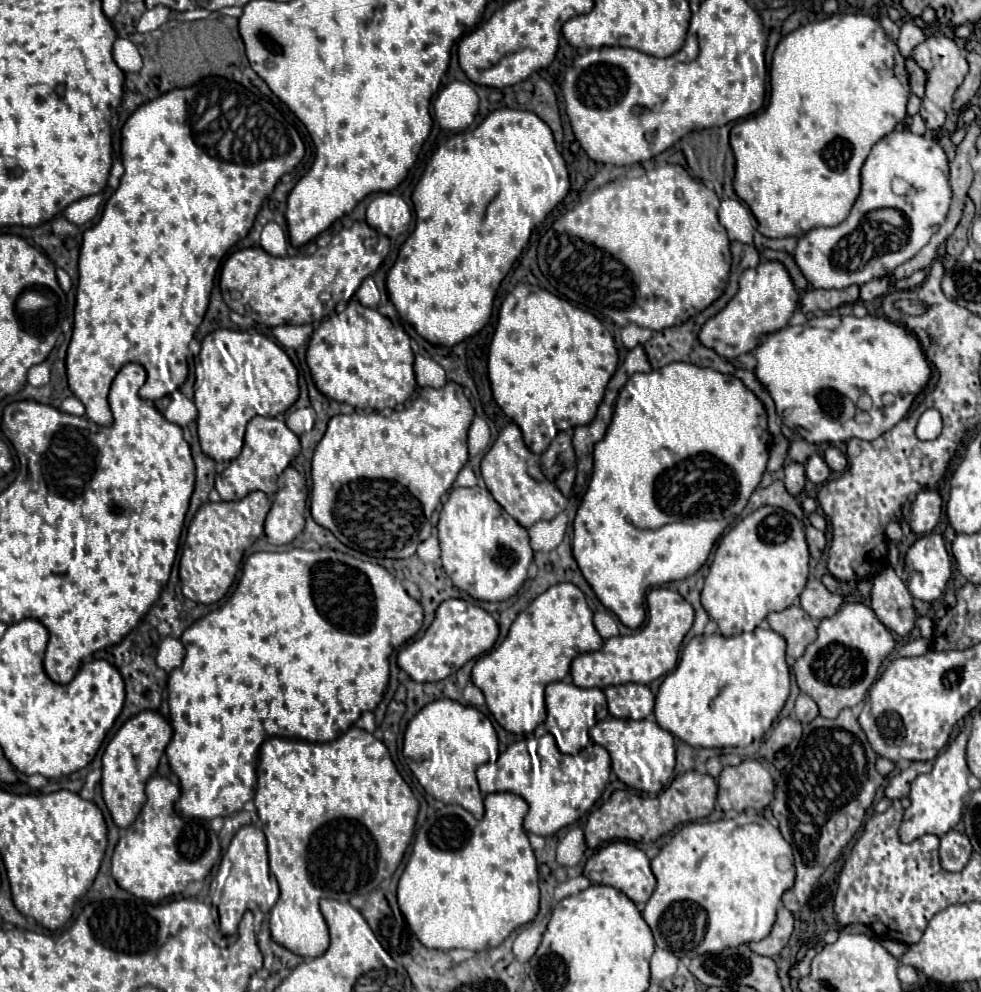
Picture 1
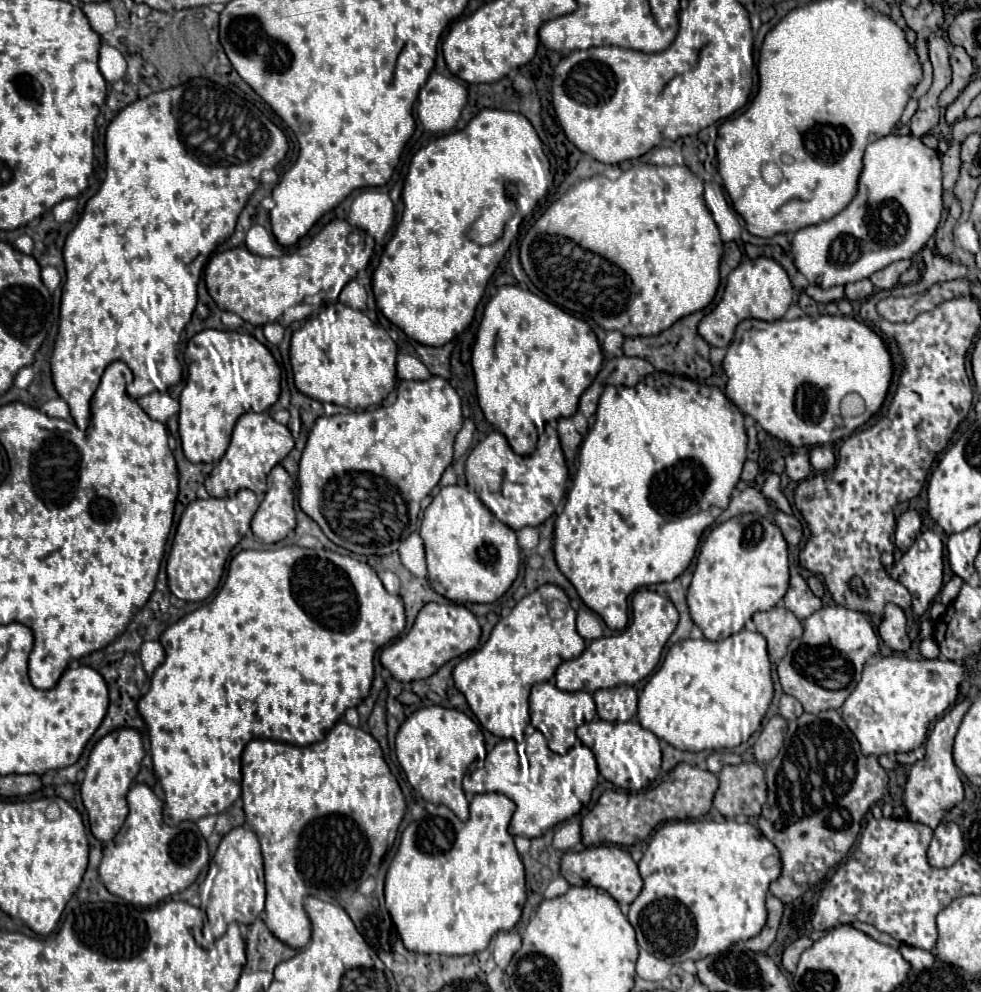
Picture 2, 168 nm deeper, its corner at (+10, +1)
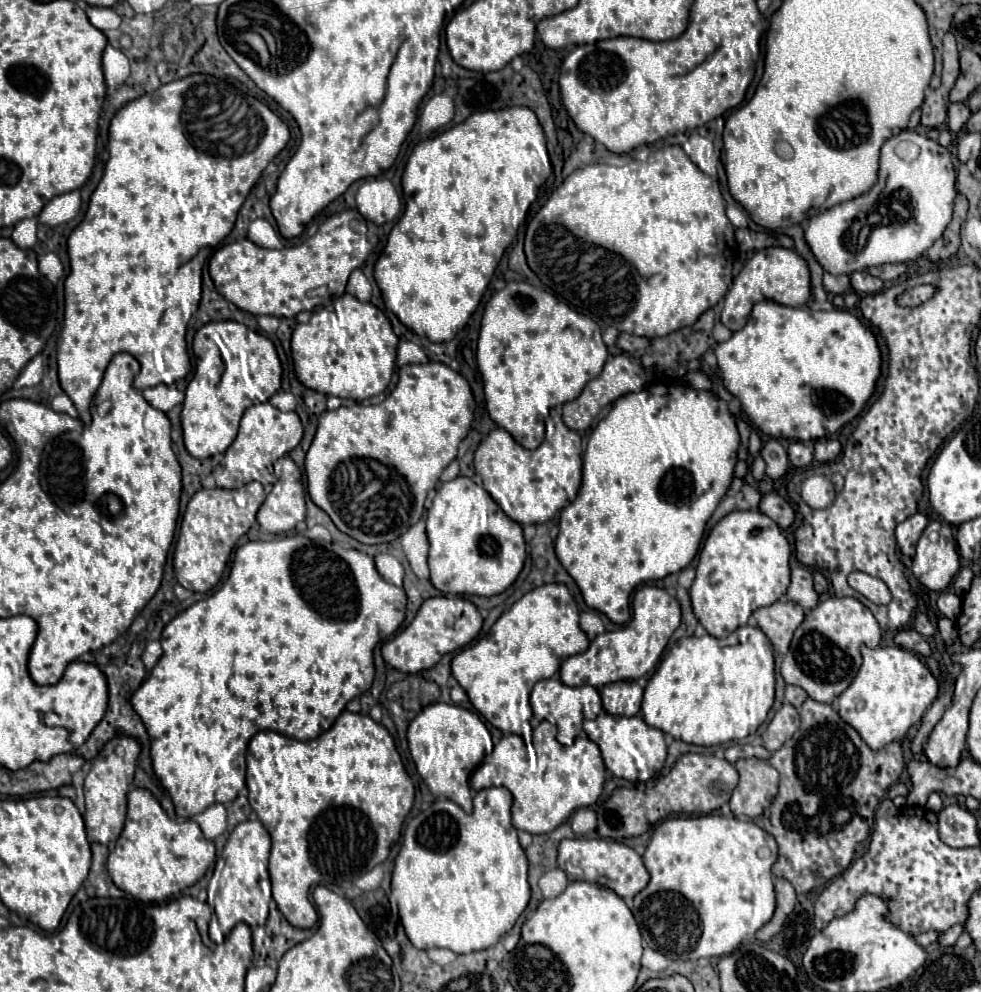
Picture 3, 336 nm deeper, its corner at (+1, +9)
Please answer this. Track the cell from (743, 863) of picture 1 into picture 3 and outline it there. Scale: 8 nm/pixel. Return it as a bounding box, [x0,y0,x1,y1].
[633,815,777,961]

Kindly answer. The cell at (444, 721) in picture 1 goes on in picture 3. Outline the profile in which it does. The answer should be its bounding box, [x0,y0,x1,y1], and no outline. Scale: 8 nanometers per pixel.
[407,703,493,813]

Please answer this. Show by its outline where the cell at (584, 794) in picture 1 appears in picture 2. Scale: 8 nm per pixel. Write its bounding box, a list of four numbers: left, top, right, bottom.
[484,731,598,839]

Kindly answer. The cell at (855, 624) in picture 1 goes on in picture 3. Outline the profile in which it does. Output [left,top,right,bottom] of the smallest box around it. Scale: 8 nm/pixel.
[781,597,881,701]

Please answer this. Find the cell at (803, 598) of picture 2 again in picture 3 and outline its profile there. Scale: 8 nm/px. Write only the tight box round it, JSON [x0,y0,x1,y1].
[787,569,819,609]

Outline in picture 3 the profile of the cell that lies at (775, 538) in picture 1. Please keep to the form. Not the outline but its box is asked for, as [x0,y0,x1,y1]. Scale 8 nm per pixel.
[689,511,791,639]

